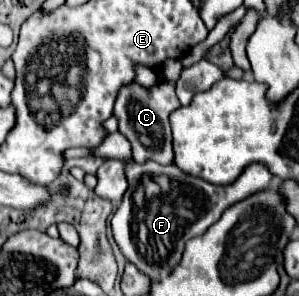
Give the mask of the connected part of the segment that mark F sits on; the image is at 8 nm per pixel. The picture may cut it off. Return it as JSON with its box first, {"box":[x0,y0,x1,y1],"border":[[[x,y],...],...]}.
{"box":[92,132,272,280],"border":[[[114,132],[100,144],[100,148],[92,148],[94,156],[126,160],[126,178],[128,190],[122,198],[122,204],[112,216],[112,232],[122,250],[122,254],[140,268],[150,280],[162,280],[168,272],[180,262],[184,252],[184,242],[192,234],[202,234],[210,224],[214,224],[220,214],[230,206],[250,196],[258,190],[268,188],[272,174],[264,164],[250,164],[234,184],[216,186],[198,176],[188,176],[178,166],[162,166],[152,160],[146,164],[134,164],[132,148],[128,140]]]}

